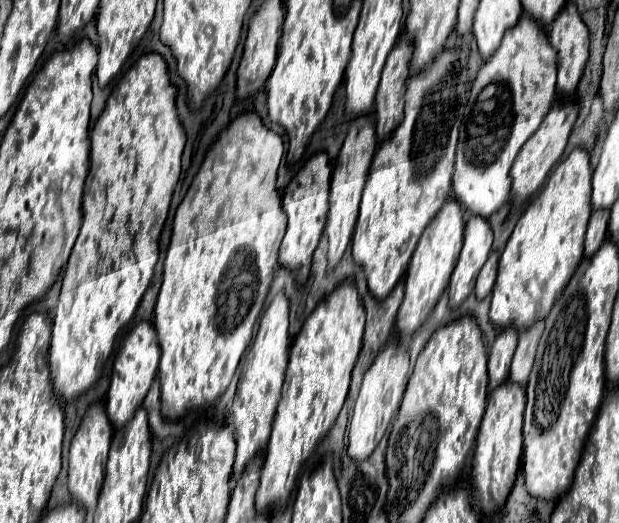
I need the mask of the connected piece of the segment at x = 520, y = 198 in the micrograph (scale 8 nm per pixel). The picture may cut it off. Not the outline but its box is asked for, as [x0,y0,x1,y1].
[510,101,578,207]

